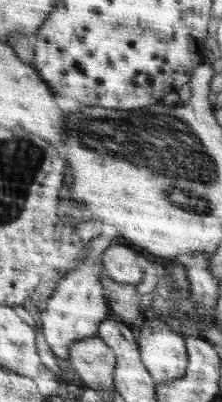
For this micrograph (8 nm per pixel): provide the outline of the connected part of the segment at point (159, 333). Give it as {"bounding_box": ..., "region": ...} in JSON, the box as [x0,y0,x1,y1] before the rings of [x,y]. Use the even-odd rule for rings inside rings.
{"bounding_box":[137,316,188,384],"region":[[[148,316],[143,330],[139,332],[137,345],[139,346],[140,357],[145,368],[156,380],[157,384],[182,380],[188,365],[188,352],[186,351],[183,336],[171,330],[165,322]]]}

